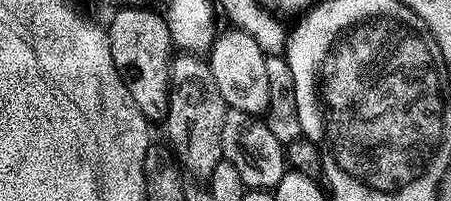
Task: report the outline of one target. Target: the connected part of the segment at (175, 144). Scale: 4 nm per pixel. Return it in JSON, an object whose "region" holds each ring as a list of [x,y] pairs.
{"region":[[[184,51],[174,55],[169,63],[169,109],[163,127],[169,135],[168,147],[188,175],[208,178],[223,158],[223,118],[226,111],[225,99],[223,94],[219,94],[219,86],[215,86],[208,59]]]}

